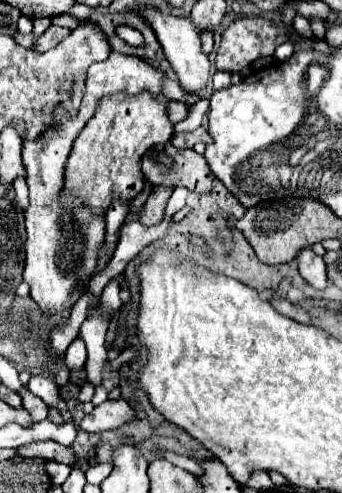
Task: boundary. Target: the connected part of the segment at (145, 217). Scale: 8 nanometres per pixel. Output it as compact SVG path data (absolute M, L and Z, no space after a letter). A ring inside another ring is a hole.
M155 187L151 197L143 205L143 209L139 211L139 223L145 227L159 225L163 221L163 213L165 213L165 205L167 205L169 197L171 197L171 189Z

